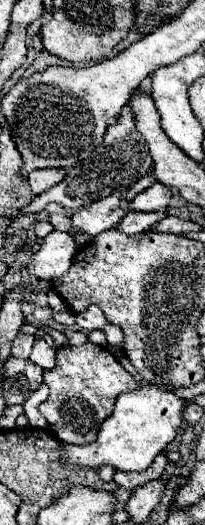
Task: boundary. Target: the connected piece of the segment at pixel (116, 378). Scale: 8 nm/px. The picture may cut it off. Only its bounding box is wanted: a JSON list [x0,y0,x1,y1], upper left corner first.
[38,342,136,444]

